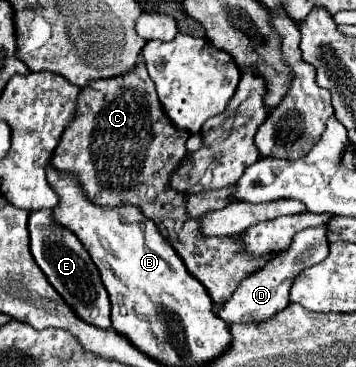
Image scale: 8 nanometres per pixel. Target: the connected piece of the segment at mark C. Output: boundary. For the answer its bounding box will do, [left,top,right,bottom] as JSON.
[52,62,272,304]

